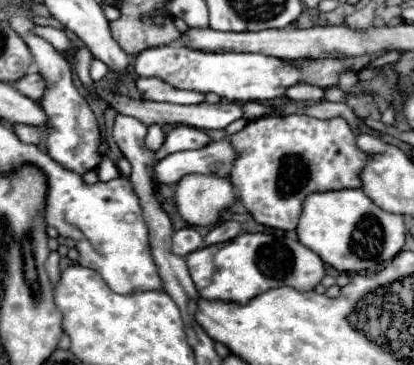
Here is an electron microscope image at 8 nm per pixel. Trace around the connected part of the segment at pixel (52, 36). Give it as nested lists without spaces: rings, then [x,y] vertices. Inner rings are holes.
[[[36,25],[36,27],[32,27],[32,33],[34,35],[40,35],[42,39],[46,39],[48,43],[52,43],[54,47],[56,47],[56,51],[64,51],[64,53],[68,53],[68,49],[70,49],[70,41],[66,39],[66,35],[64,35],[64,31],[60,31],[60,29],[54,29],[54,27],[46,27],[46,25]]]

